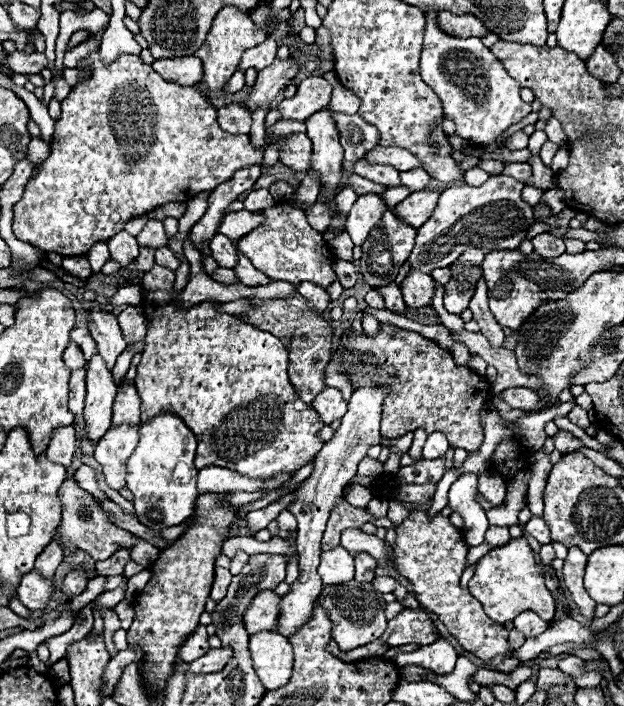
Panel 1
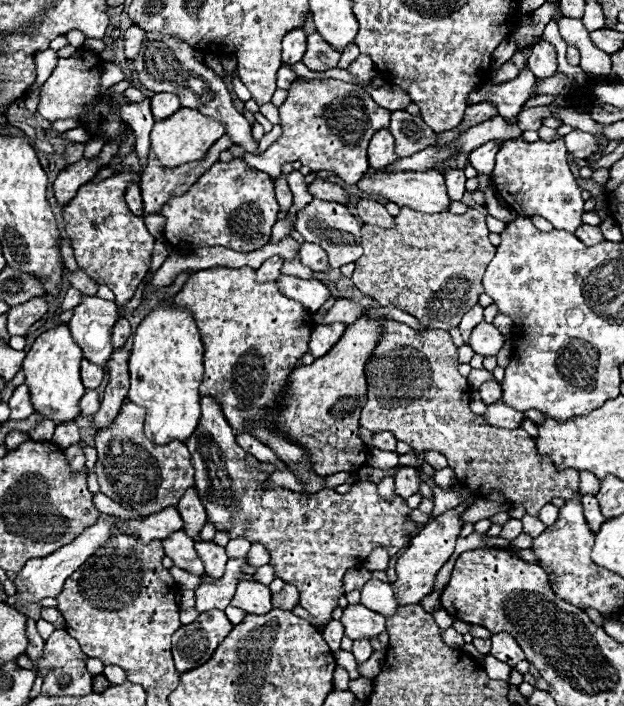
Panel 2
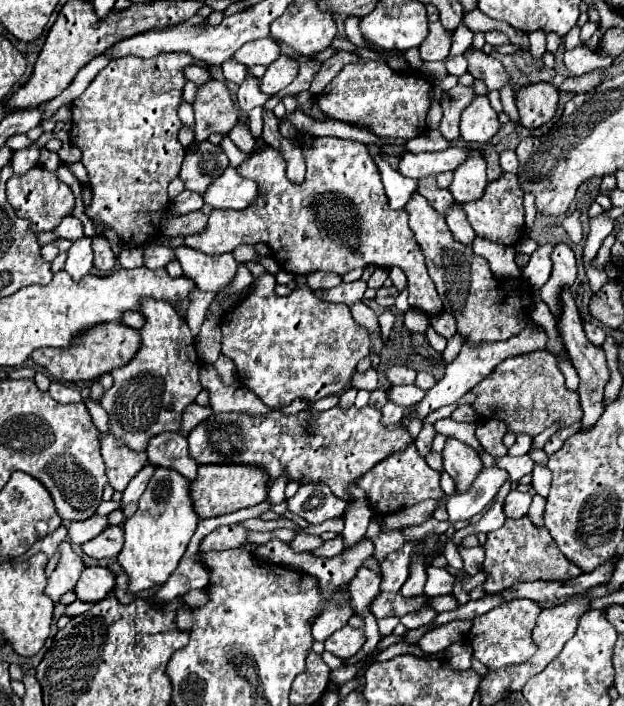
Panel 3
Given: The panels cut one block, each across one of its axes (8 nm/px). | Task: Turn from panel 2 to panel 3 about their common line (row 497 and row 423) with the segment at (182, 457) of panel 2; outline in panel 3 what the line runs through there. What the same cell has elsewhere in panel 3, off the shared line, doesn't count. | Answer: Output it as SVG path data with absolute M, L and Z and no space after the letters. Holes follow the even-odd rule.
M146 298L140 310L146 318L142 334L142 346L134 360L118 370L112 370L114 384L104 392L100 406L108 412L108 432L122 440L132 452L144 452L150 438L162 432L180 432L182 412L196 400L202 390L200 368L194 338L184 318L170 306L170 302Z

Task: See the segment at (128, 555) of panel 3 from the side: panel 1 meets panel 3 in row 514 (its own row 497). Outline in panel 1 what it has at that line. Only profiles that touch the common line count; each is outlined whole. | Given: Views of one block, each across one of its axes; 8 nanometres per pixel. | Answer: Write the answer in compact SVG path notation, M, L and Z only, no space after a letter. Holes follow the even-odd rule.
M158 414L152 422L140 426L140 442L128 460L126 488L134 494L134 512L138 520L154 530L182 524L194 514L198 490L194 468L196 438L174 414Z

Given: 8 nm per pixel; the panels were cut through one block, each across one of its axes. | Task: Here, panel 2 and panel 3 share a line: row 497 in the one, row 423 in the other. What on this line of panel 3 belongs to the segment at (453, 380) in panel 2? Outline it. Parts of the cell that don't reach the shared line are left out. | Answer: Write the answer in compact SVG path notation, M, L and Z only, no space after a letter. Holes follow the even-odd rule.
M548 350L506 358L496 370L478 382L472 392L476 394L472 408L478 420L502 420L514 436L528 434L534 438L552 424L560 424L562 428L582 420L580 398L564 386L564 376L556 366L556 358Z

